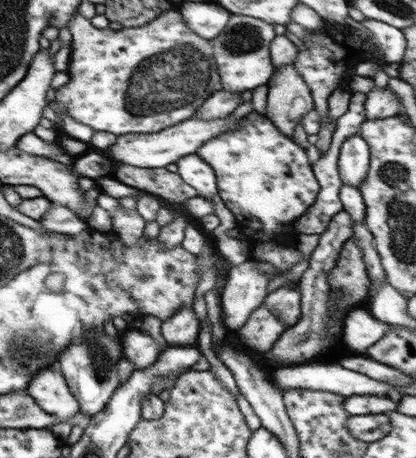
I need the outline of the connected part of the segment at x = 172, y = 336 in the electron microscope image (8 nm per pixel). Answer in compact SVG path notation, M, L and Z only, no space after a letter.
M184 306L161 324L161 334L170 347L197 346L199 332L200 321L192 307Z

